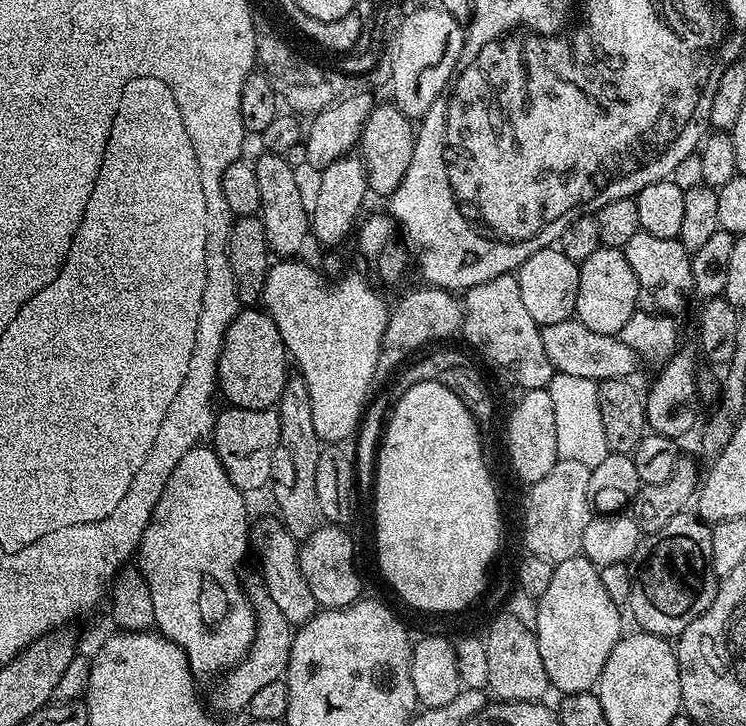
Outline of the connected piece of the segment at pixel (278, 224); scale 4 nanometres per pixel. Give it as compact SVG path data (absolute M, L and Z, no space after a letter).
M283 155L280 156L260 156L254 160L260 195L258 215L264 223L269 249L277 257L292 258L303 250L304 239L309 239L310 212L306 207L306 200L304 204L303 194L300 193L300 184L296 181L296 172L292 169L295 167Z

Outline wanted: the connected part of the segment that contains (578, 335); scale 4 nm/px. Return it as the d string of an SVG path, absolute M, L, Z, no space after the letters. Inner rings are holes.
M571 319L566 322L556 322L554 324L545 324L541 327L542 346L546 346L546 354L550 358L553 369L562 374L574 374L577 378L590 378L594 381L602 380L622 380L631 377L632 371L638 365L638 357L626 342L620 340L619 335L598 334L598 330L590 330L581 320Z

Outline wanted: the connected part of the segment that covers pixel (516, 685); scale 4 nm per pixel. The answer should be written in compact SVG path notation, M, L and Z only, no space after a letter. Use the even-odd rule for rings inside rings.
M509 612L498 615L490 624L487 634L484 634L489 661L489 691L497 695L499 701L543 701L546 692L550 690L548 675L542 664L541 651L533 631L518 616Z

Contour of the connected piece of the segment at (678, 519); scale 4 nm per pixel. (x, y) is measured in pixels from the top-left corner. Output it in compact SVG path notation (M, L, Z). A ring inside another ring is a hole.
M685 510L670 518L662 530L641 539L630 559L632 581L627 603L639 631L676 638L708 609L718 583L710 558L711 533L711 527L699 515Z

